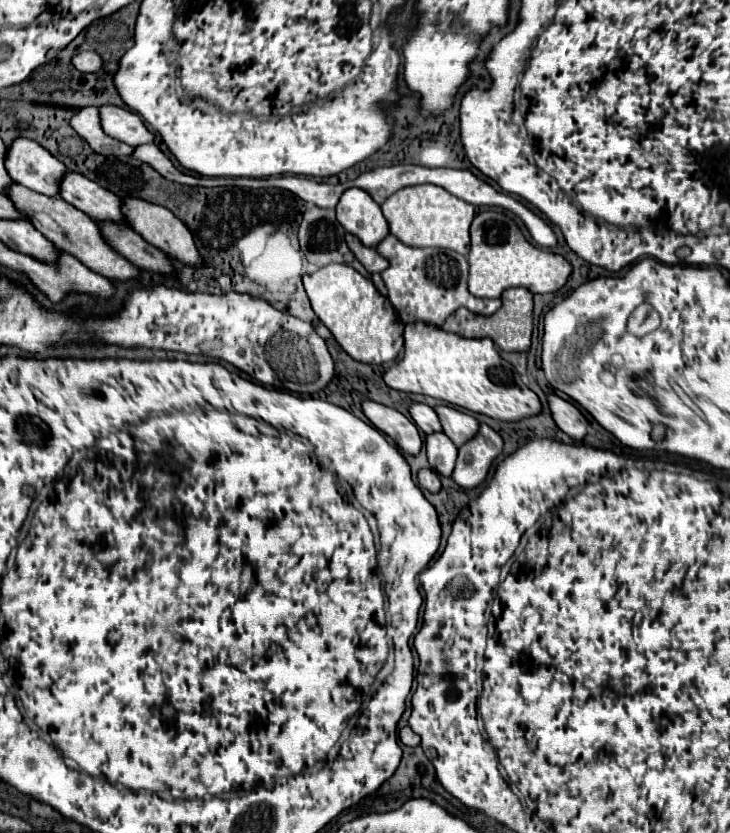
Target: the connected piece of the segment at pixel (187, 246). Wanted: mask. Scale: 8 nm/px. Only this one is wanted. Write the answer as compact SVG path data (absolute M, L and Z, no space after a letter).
M132 196L122 198L122 208L124 208L124 214L126 214L128 226L134 228L148 244L160 248L168 256L172 256L176 260L182 260L182 262L186 262L190 266L202 266L204 264L198 250L196 250L196 246L194 246L194 238L192 238L190 230L168 208L146 202L146 200L140 200L140 198L132 198Z

